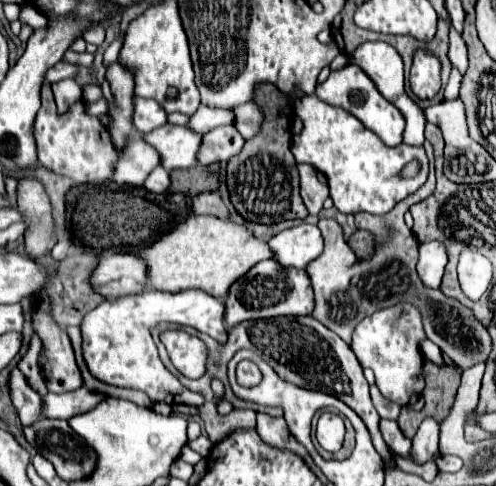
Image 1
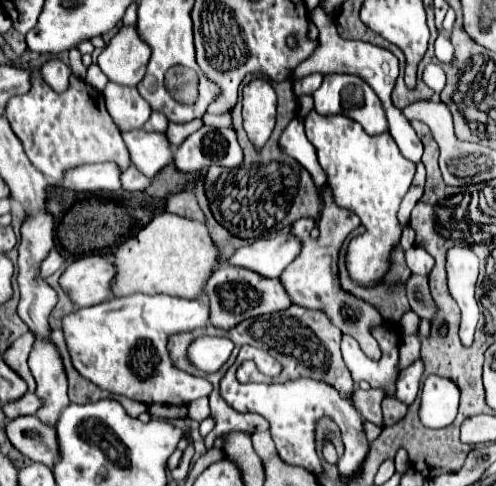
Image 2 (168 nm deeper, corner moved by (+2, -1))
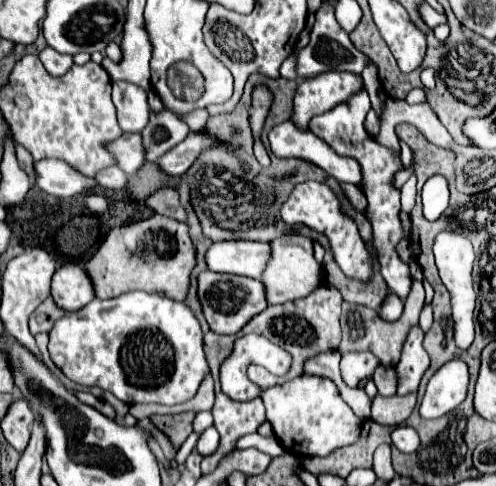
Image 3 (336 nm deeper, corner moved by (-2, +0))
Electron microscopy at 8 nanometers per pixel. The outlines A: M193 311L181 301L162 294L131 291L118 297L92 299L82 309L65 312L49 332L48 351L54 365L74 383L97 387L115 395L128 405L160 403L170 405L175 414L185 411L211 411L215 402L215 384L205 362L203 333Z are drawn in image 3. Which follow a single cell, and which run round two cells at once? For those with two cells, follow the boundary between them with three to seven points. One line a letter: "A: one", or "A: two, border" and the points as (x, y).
A: two, border (209, 375), (202, 380), (191, 398), (178, 403), (173, 408)

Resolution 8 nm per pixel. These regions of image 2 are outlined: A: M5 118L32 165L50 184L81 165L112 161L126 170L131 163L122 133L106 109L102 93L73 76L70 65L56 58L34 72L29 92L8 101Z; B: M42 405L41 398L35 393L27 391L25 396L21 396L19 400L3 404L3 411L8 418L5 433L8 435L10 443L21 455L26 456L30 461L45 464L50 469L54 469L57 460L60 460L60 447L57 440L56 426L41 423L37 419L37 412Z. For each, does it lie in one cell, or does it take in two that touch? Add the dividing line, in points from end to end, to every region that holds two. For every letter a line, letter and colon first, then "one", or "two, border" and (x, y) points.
A: two, border (36, 71), (57, 92), (63, 92), (67, 88), (71, 74)
B: two, border (36, 415), (19, 415), (8, 420)

